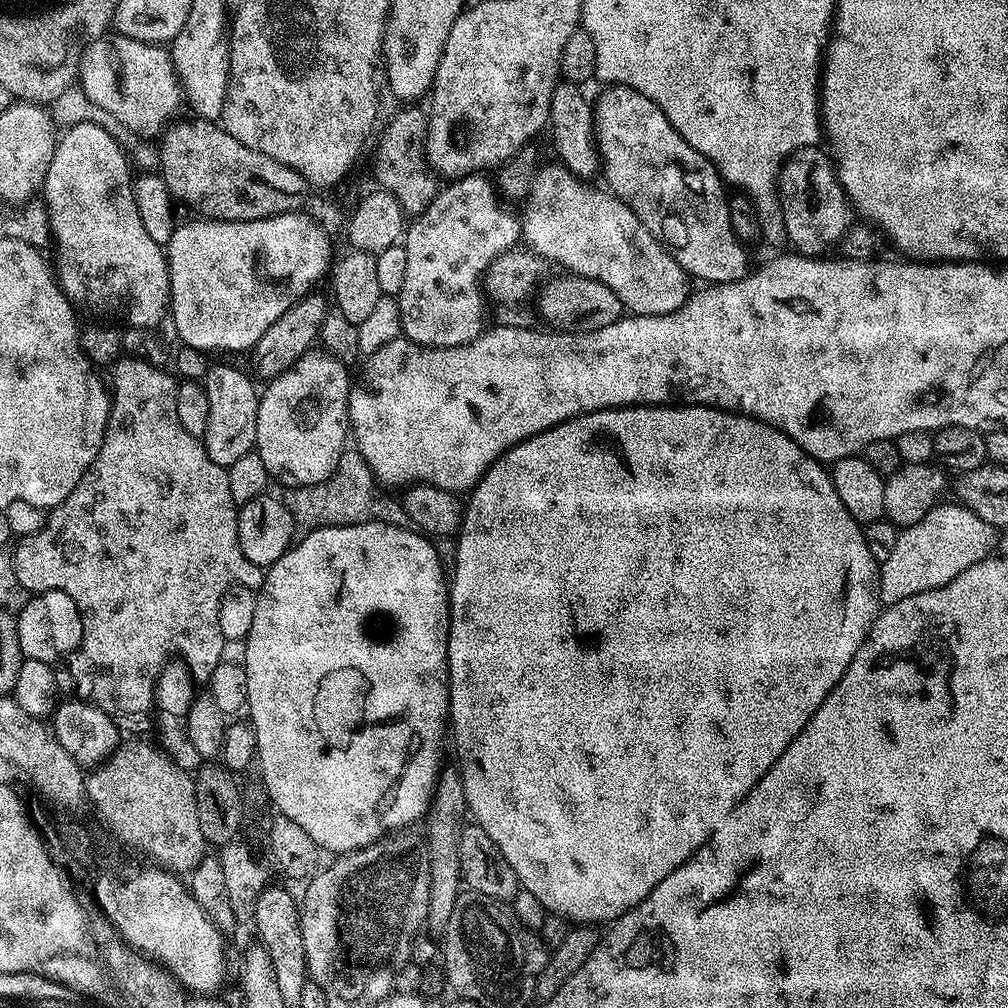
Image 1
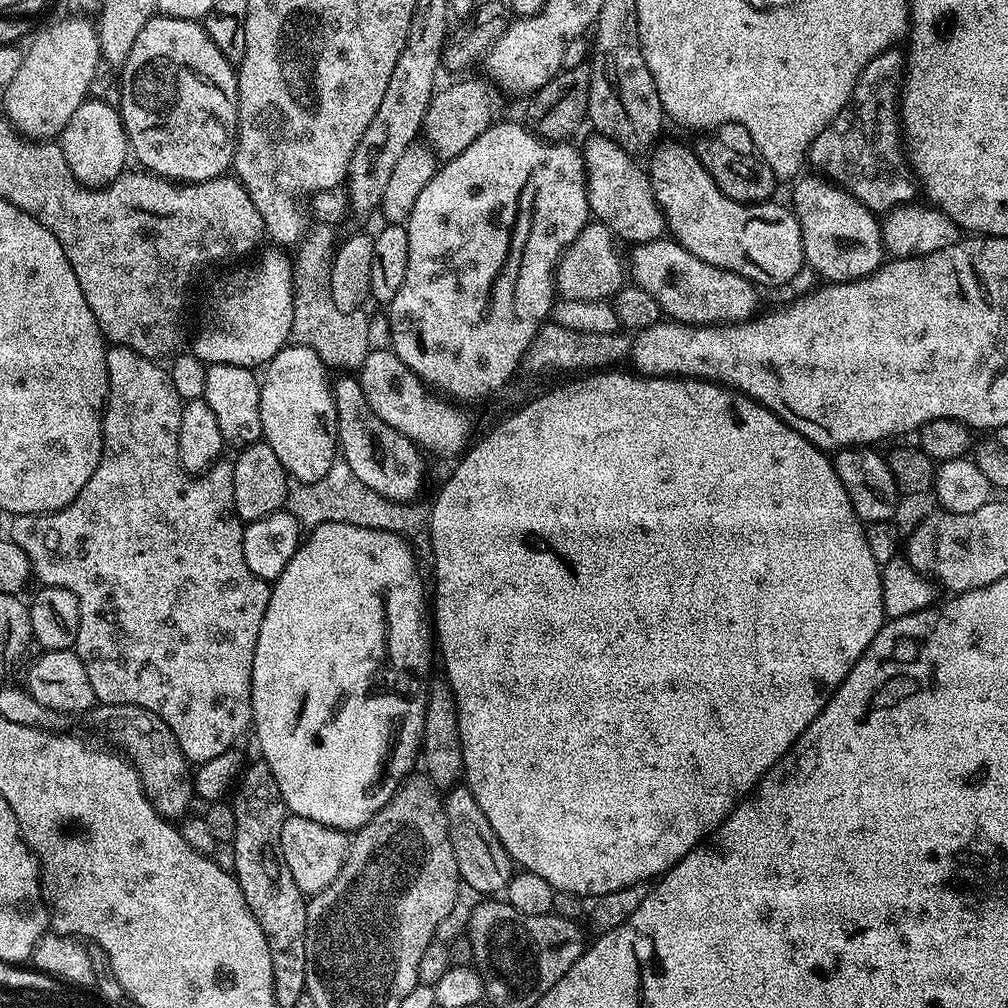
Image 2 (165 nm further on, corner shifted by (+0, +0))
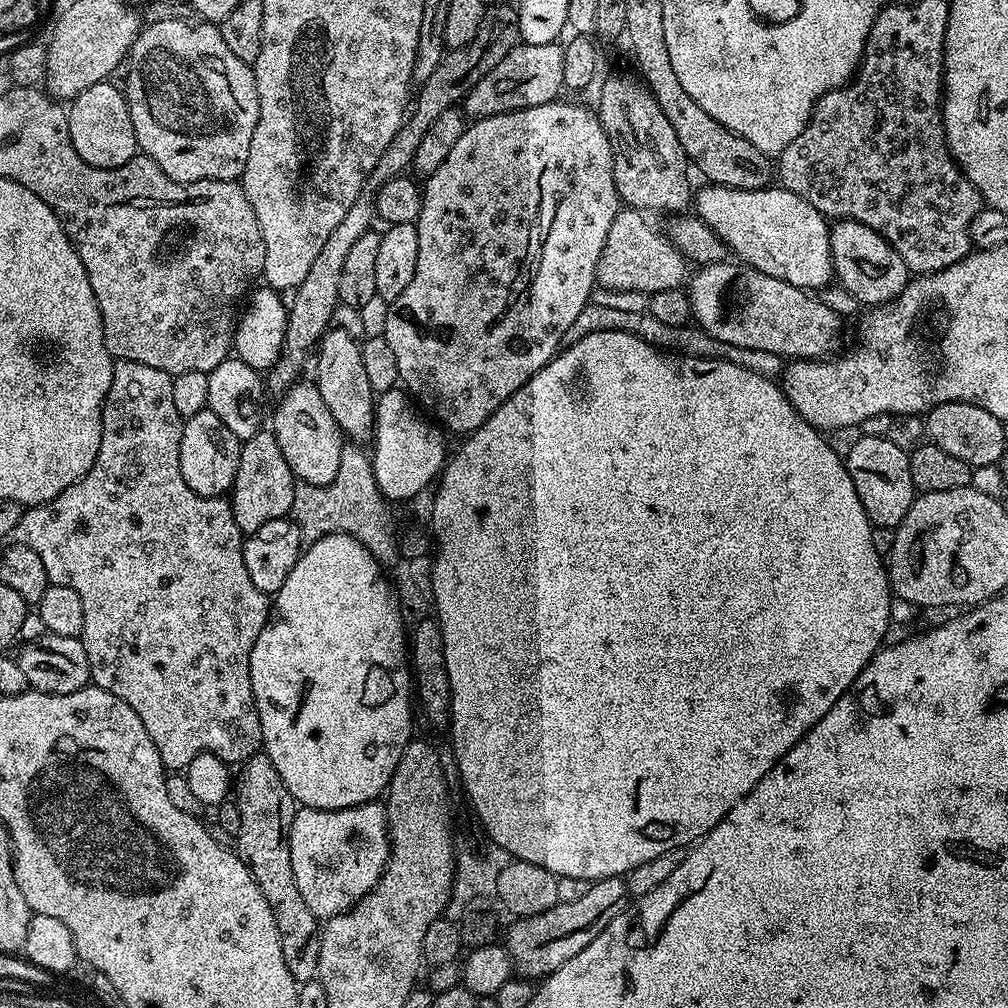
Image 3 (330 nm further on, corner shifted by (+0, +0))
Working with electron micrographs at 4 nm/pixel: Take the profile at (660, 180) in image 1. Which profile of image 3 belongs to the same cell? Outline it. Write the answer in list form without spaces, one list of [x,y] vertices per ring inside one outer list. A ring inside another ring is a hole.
[[[709,183],[694,192],[694,212],[719,240],[728,246],[729,253],[752,268],[782,278],[790,286],[816,290],[833,279],[830,254],[830,224],[810,202],[798,198],[783,186],[762,190],[734,190],[721,184]]]

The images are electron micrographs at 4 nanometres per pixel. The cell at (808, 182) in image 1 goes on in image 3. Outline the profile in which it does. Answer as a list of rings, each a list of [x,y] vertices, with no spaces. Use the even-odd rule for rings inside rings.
[[[836,220],[829,231],[832,271],[835,279],[864,306],[889,304],[899,296],[900,291],[908,285],[910,273],[906,262],[884,239],[870,226],[853,220]]]

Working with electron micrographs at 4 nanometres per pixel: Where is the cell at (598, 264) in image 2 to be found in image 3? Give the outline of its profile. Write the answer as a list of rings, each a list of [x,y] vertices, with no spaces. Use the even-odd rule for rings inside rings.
[[[624,206],[617,212],[614,222],[610,222],[606,246],[596,267],[596,282],[601,289],[651,294],[681,287],[689,279],[690,264],[684,253],[668,241],[661,229],[659,232],[651,228],[644,219],[646,216],[643,211]]]

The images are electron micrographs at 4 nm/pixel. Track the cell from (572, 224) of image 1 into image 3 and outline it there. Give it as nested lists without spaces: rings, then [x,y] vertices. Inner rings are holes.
[[[743,262],[697,267],[687,281],[686,291],[692,307],[692,320],[714,338],[730,342],[731,345],[748,347],[750,350],[772,351],[780,357],[792,360],[819,360],[827,357],[833,351],[831,348],[840,340],[840,316],[830,305],[815,300],[812,297],[815,295],[803,288],[790,286],[790,282],[782,282],[782,278],[770,278],[770,274],[762,274],[762,270]]]

